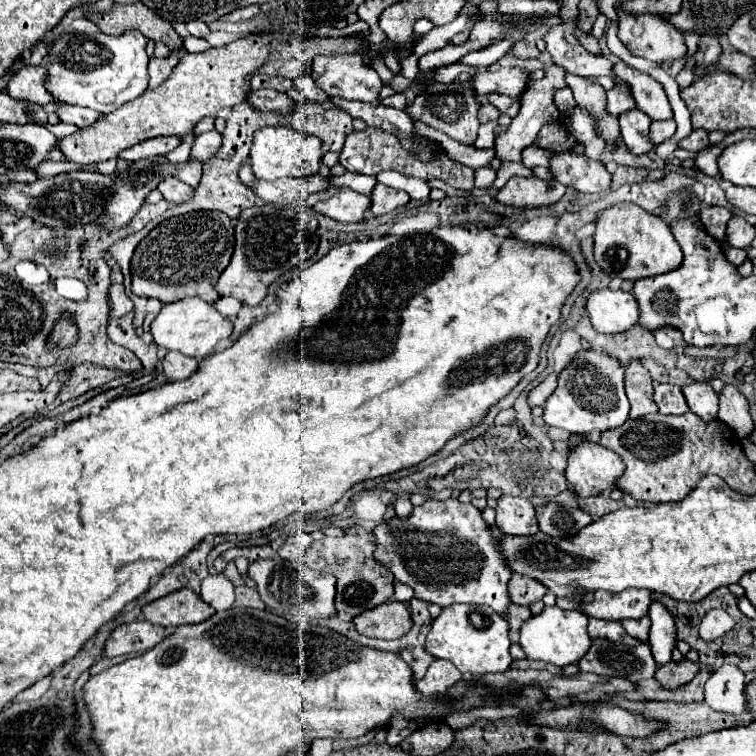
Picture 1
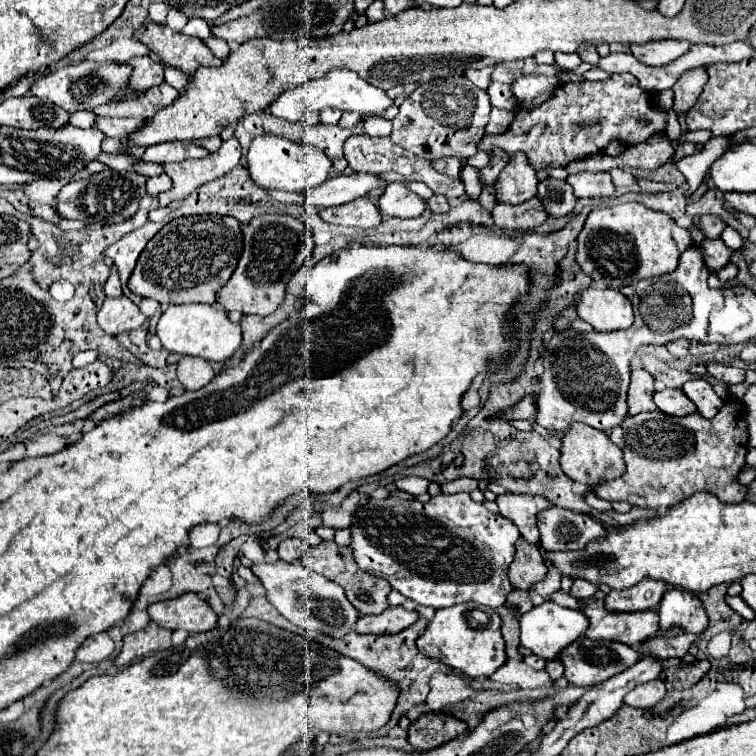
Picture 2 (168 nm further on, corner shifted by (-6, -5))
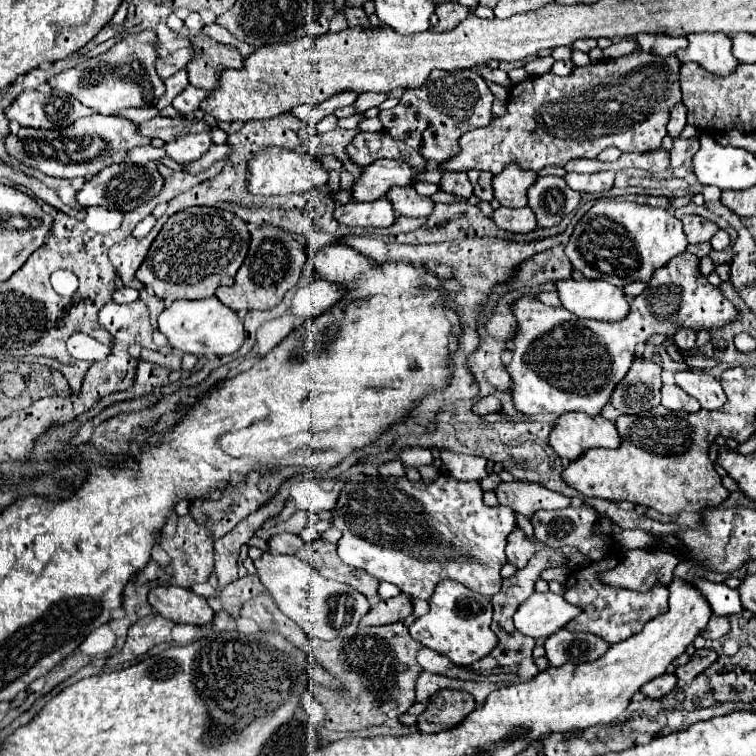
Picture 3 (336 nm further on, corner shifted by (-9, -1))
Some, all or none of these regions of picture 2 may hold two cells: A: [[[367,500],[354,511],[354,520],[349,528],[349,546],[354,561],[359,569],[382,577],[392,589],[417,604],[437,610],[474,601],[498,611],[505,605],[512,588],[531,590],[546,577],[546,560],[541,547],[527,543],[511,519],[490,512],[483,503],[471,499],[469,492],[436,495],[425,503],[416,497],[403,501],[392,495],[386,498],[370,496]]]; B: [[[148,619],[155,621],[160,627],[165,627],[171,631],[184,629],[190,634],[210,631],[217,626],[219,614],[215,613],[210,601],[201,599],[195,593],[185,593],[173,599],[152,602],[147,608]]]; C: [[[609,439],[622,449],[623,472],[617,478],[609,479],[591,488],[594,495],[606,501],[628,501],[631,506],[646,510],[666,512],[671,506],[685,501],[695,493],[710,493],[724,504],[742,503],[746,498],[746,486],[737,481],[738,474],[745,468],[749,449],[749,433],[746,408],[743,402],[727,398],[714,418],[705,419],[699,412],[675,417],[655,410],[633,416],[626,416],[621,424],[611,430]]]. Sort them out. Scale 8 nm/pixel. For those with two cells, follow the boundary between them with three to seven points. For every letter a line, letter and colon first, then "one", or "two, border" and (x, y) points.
A: two, border (520, 536), (515, 541), (513, 558), (506, 572), (509, 583), (513, 587)
B: one
C: one

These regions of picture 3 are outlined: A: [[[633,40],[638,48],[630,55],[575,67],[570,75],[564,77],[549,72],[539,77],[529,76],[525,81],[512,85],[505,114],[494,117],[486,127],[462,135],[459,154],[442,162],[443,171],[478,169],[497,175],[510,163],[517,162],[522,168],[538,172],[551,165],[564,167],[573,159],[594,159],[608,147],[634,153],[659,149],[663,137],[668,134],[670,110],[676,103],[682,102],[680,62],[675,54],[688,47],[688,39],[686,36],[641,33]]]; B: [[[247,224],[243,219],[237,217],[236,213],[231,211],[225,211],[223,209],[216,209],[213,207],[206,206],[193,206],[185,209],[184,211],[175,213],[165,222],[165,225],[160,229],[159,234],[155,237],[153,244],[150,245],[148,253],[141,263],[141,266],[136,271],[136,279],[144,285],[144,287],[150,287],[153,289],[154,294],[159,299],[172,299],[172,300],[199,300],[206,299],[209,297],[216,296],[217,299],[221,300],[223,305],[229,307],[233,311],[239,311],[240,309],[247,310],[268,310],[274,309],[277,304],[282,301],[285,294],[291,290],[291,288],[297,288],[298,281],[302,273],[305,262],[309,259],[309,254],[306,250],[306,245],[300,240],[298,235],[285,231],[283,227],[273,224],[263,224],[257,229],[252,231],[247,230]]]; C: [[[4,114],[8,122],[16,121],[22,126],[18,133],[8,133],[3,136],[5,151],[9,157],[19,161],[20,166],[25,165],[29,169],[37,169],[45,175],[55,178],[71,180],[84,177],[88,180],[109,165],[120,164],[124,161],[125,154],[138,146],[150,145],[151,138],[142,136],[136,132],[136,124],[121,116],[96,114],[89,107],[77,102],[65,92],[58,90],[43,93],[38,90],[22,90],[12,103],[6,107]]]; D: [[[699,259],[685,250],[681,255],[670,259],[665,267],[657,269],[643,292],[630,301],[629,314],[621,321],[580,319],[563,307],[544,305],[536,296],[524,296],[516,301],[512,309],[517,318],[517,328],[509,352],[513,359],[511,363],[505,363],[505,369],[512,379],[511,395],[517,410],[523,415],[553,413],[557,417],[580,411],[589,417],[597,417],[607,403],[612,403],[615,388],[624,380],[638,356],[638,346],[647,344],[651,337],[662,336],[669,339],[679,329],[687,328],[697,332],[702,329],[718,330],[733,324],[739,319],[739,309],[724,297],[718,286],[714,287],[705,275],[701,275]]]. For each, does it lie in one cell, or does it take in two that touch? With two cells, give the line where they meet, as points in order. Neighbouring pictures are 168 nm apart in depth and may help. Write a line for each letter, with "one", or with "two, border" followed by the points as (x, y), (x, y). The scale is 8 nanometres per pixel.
A: two, border (637, 49), (662, 57), (674, 56)
B: two, border (250, 233), (246, 254), (234, 275), (232, 284), (221, 286), (214, 293), (215, 295)
C: two, border (94, 113), (77, 118), (62, 128), (32, 126), (24, 126), (22, 128)
D: one

